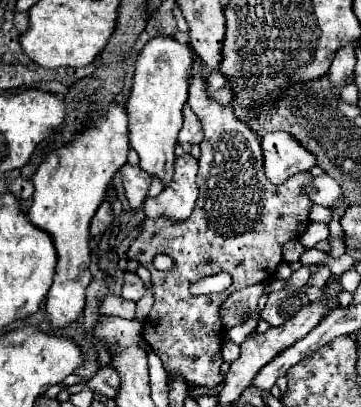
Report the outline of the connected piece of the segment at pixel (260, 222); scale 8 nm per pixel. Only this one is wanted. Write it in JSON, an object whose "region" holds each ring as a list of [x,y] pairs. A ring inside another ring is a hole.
{"region":[[[197,59],[193,65],[193,77],[191,77],[191,89],[189,89],[189,107],[199,117],[203,127],[203,141],[201,157],[199,157],[199,173],[197,173],[197,185],[199,185],[199,199],[195,203],[195,209],[187,221],[171,221],[169,217],[155,217],[145,219],[143,231],[133,241],[133,245],[127,251],[129,259],[137,259],[143,267],[151,271],[151,283],[153,283],[153,295],[155,305],[149,313],[149,317],[143,321],[143,339],[149,343],[149,347],[161,357],[167,373],[181,375],[187,385],[205,385],[215,387],[223,381],[223,375],[219,371],[223,359],[221,359],[221,321],[219,321],[219,307],[239,287],[249,287],[255,283],[263,283],[273,279],[279,263],[283,261],[283,245],[289,241],[299,239],[305,231],[309,221],[309,211],[313,207],[313,201],[305,193],[305,187],[311,185],[313,175],[311,173],[297,173],[295,177],[289,177],[283,185],[271,185],[267,181],[265,169],[263,169],[263,149],[259,145],[259,139],[243,121],[239,121],[231,107],[215,103],[205,89],[203,69],[201,61]],[[157,253],[165,253],[175,261],[175,269],[171,271],[157,271],[153,267],[153,257]],[[219,271],[229,271],[233,277],[233,283],[223,293],[213,295],[191,295],[189,287],[199,281],[205,275],[213,275]]]}

